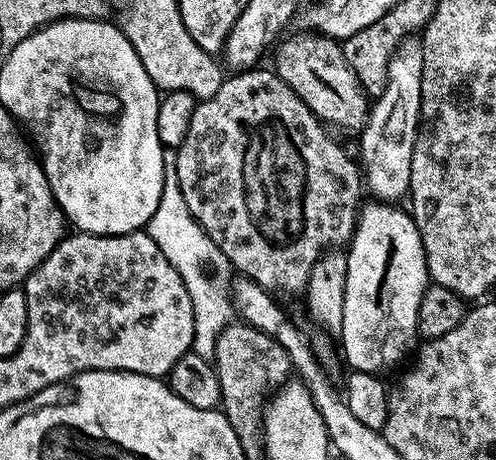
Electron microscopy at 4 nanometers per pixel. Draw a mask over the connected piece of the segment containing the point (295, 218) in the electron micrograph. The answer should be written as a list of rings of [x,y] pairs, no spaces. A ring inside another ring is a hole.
[[[256,66],[250,70],[239,70],[228,75],[224,79],[223,85],[217,90],[217,94],[213,94],[208,100],[199,100],[196,103],[193,110],[193,119],[189,121],[189,134],[185,134],[185,142],[181,142],[181,146],[175,153],[177,182],[181,186],[181,194],[185,198],[185,206],[189,206],[189,214],[193,214],[193,218],[209,234],[209,238],[219,247],[221,254],[234,271],[236,268],[239,274],[242,274],[248,280],[257,282],[269,293],[302,293],[309,282],[309,274],[313,270],[313,266],[323,257],[323,253],[331,249],[339,250],[349,245],[355,232],[361,207],[359,195],[364,195],[365,180],[361,175],[360,165],[356,163],[353,156],[353,161],[351,161],[350,154],[330,134],[332,135],[323,121],[315,117],[313,110],[309,110],[309,106],[305,106],[303,99],[274,70],[267,69],[266,72],[263,66]],[[250,152],[251,176],[257,183],[263,184],[263,208],[267,212],[271,212],[275,208],[276,212],[275,220],[271,216],[264,218],[263,228],[258,228],[255,225],[255,220],[251,217],[251,208],[247,205],[247,155]]]

